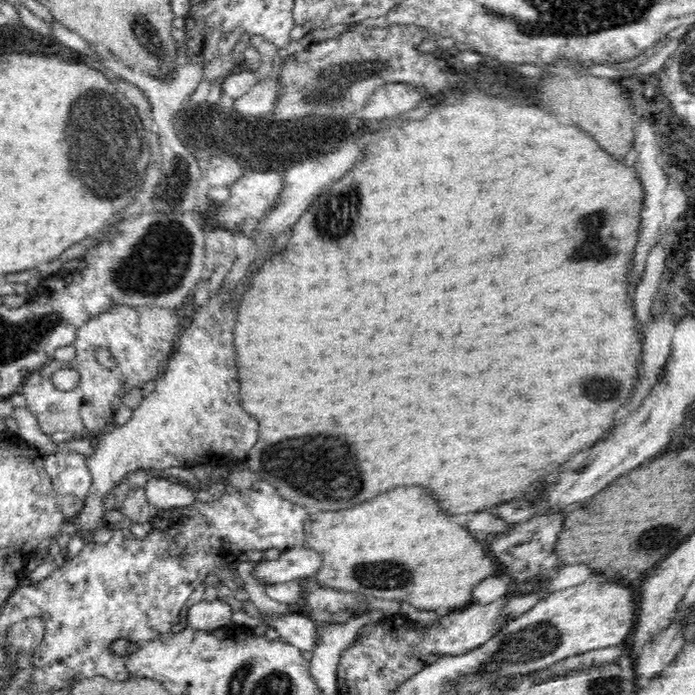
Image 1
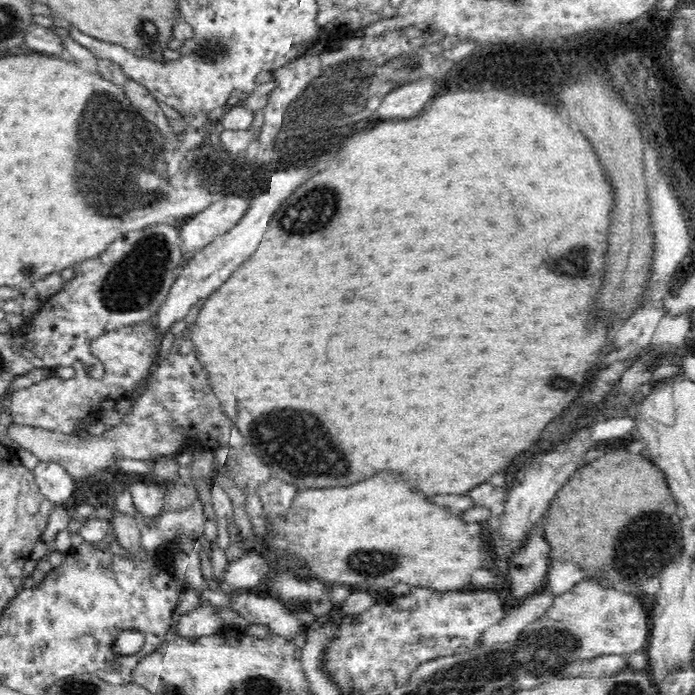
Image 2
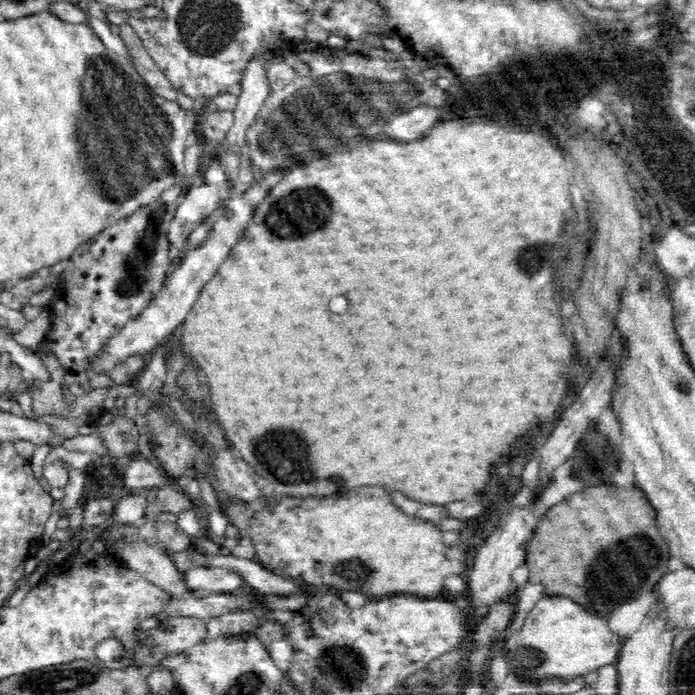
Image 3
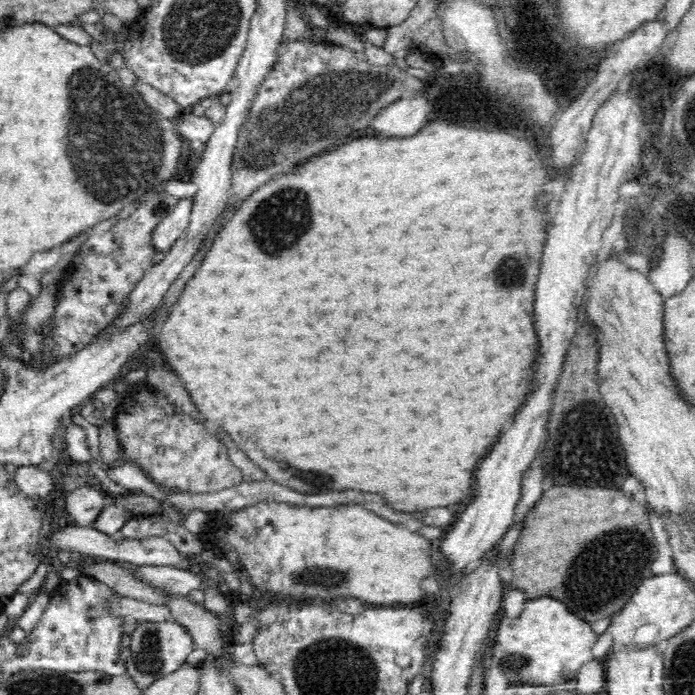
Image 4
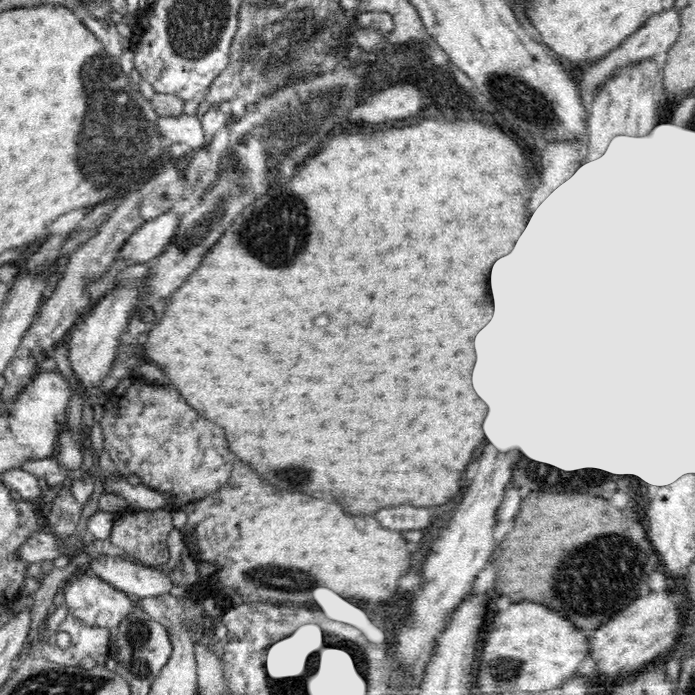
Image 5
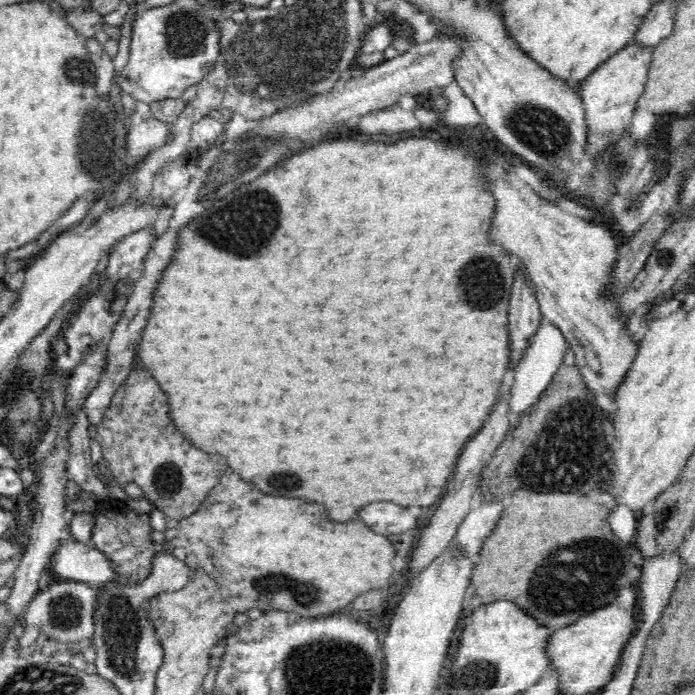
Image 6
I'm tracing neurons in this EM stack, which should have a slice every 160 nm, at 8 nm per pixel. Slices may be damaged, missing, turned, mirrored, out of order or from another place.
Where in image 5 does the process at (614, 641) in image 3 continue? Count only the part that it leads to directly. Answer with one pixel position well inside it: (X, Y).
(534, 649)

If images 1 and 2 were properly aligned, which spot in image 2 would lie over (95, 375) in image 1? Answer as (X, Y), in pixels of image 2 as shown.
(86, 383)

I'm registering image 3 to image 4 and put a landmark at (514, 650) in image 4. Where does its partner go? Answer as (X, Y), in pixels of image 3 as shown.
(513, 649)

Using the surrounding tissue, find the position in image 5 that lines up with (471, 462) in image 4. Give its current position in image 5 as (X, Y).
(470, 464)

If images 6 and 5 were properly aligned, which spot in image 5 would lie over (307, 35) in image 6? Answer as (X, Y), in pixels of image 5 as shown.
(297, 27)

